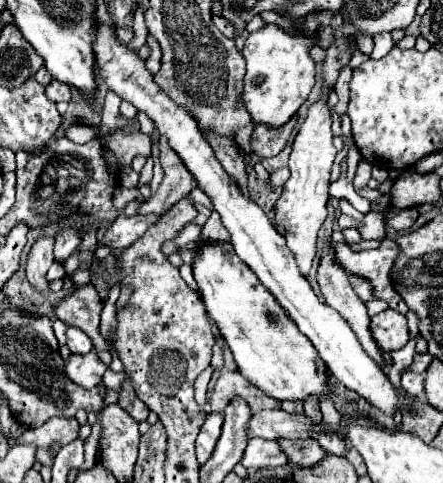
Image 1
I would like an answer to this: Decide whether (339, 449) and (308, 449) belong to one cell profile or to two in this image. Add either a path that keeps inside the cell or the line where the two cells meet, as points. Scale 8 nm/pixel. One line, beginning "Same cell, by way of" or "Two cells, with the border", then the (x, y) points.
Two cells, with the border (315, 435), (317, 442), (319, 443), (319, 446), (321, 446), (323, 450), (326, 450), (330, 455)

